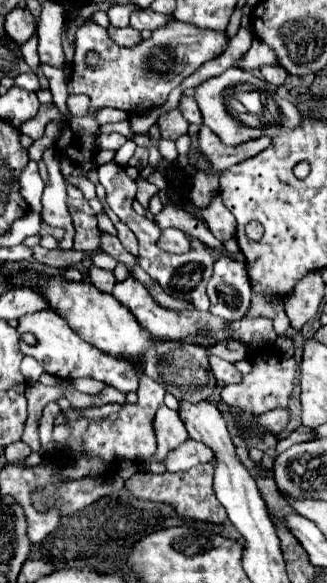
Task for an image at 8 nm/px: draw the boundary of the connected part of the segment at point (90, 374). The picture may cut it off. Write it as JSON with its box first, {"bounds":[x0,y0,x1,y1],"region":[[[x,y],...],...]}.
{"bounds":[17,310,139,392],"region":[[[43,310],[37,314],[23,316],[19,320],[17,330],[19,330],[19,334],[31,332],[35,336],[35,344],[19,342],[21,352],[25,356],[33,356],[35,360],[39,360],[39,364],[45,368],[45,372],[49,372],[55,378],[61,378],[61,380],[93,378],[93,380],[105,382],[107,386],[117,388],[119,392],[131,392],[131,390],[137,390],[137,386],[139,386],[139,376],[125,358],[115,358],[105,352],[99,352],[95,346],[85,342],[75,330],[71,330],[71,326],[55,310]]]}

